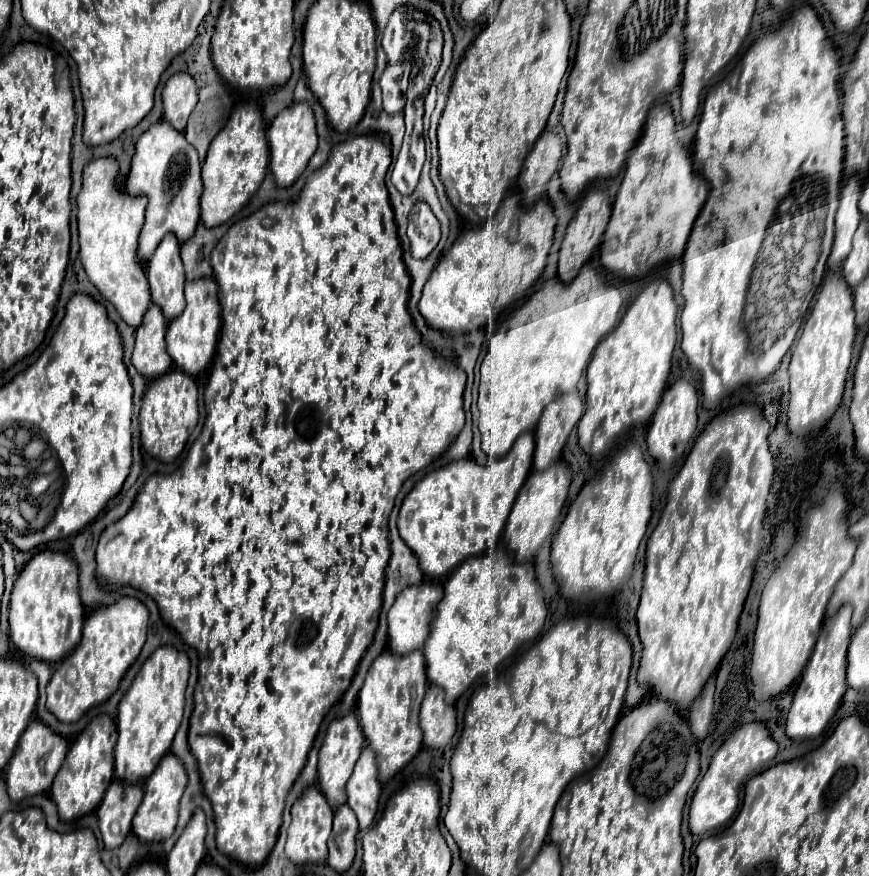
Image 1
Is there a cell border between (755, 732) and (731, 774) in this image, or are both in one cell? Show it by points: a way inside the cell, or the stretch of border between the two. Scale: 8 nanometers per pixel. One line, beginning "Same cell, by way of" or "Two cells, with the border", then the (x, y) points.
Same cell, by way of (739, 754), (727, 766)

